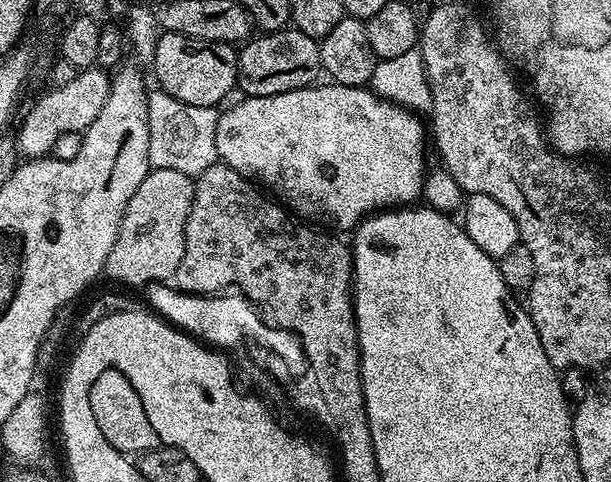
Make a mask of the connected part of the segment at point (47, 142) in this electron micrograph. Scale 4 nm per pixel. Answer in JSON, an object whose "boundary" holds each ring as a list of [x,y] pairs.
{"boundary":[[[87,69],[77,72],[72,81],[55,86],[54,91],[42,95],[35,101],[30,112],[22,121],[22,128],[16,134],[19,156],[27,160],[40,159],[53,152],[56,141],[64,133],[84,133],[100,117],[100,109],[110,96],[111,76],[102,69]]]}

